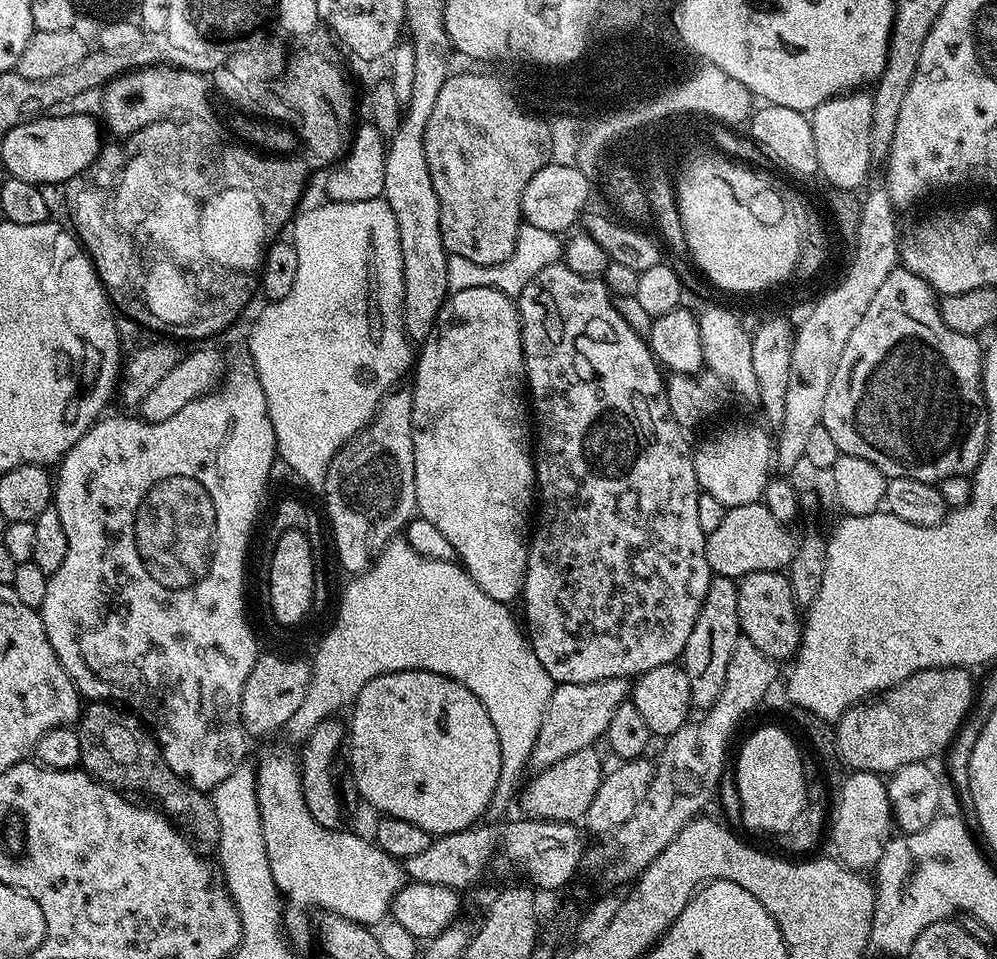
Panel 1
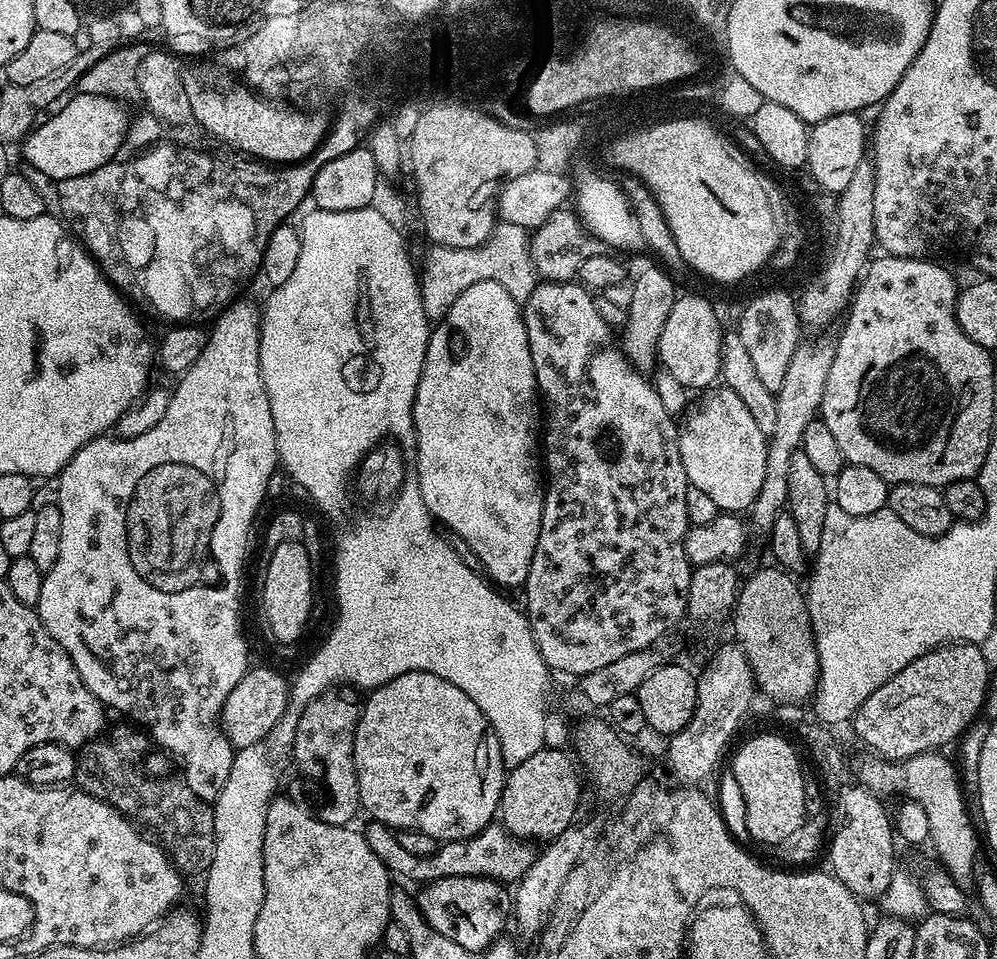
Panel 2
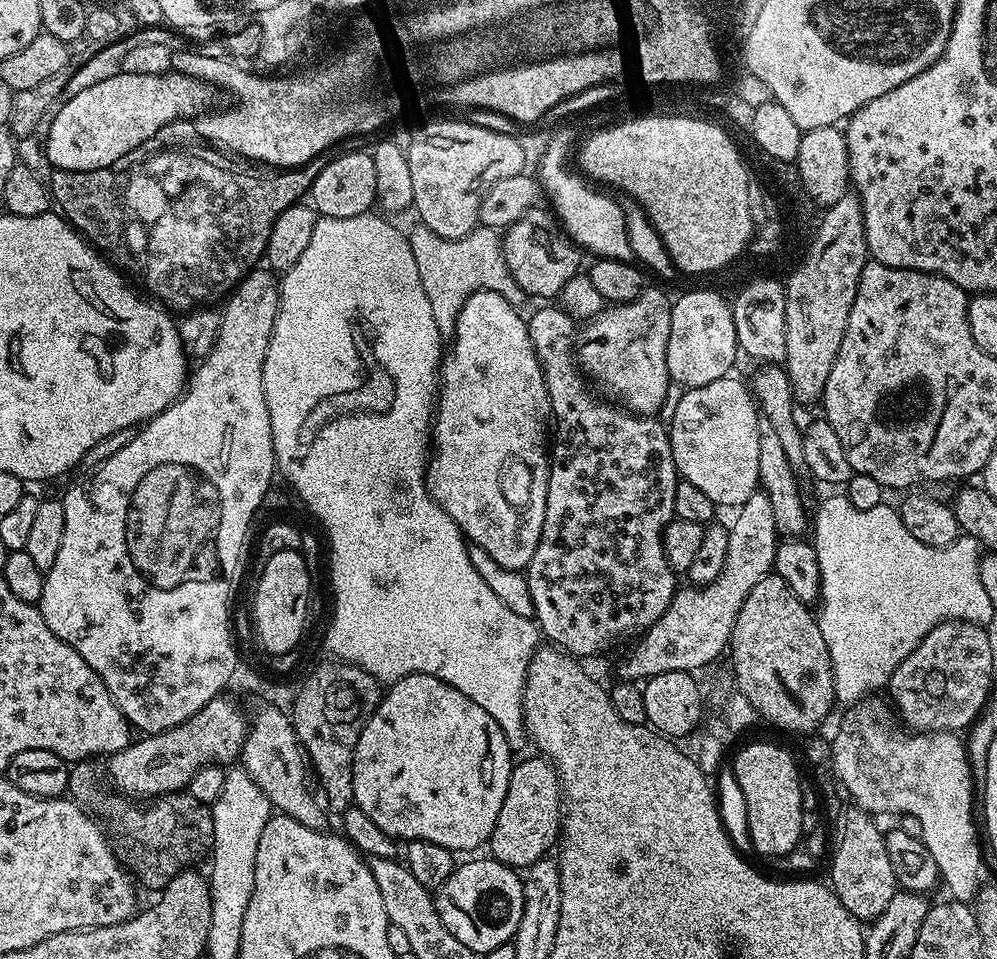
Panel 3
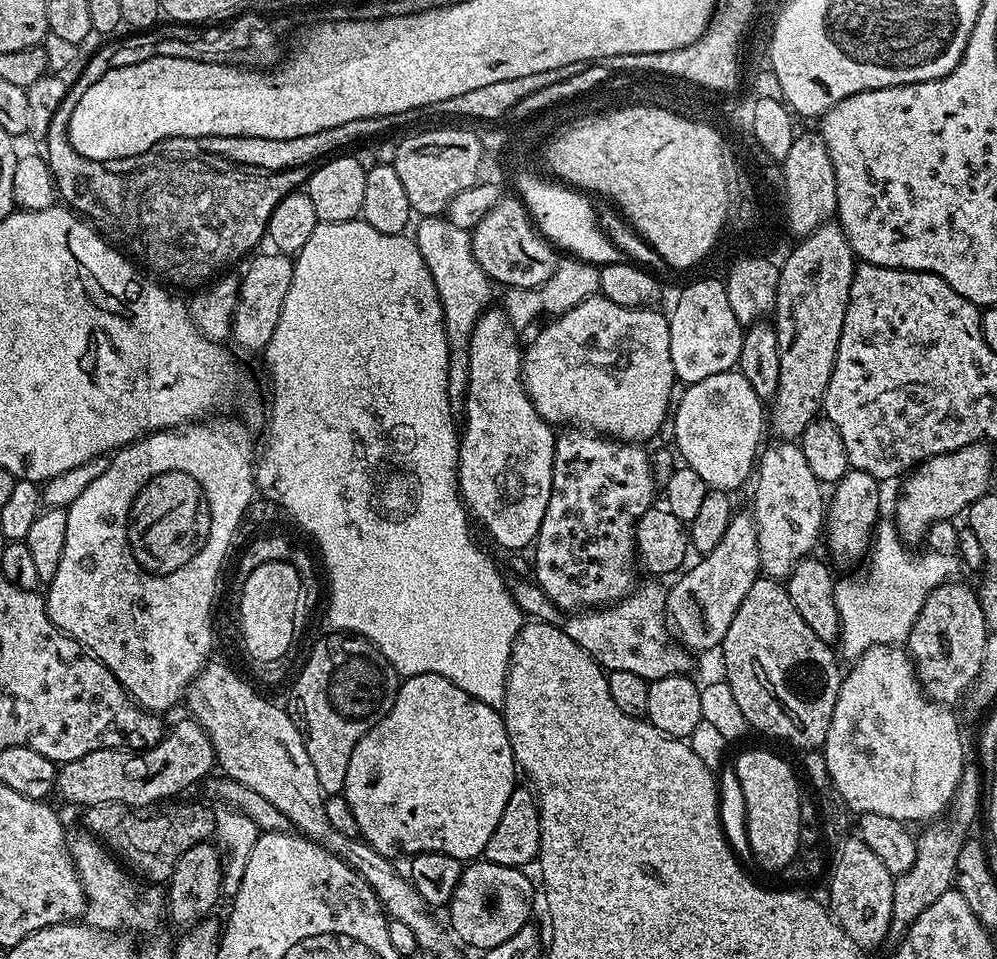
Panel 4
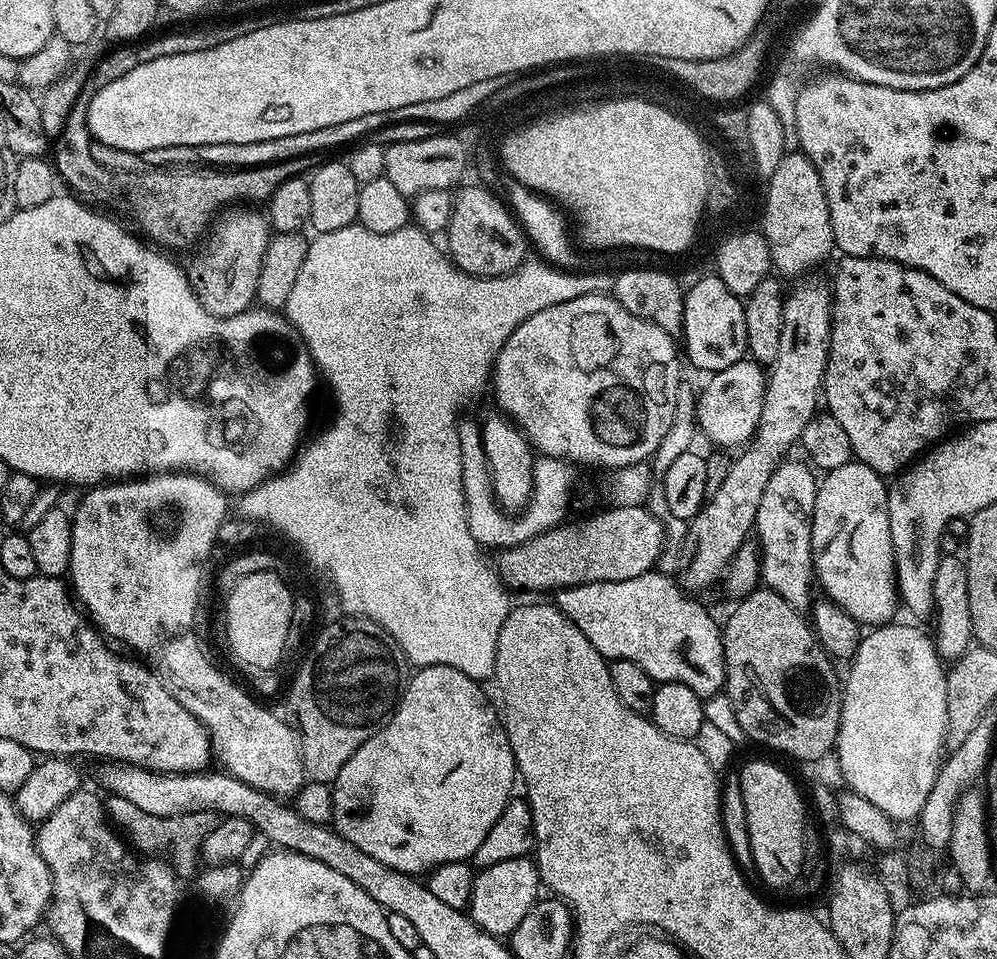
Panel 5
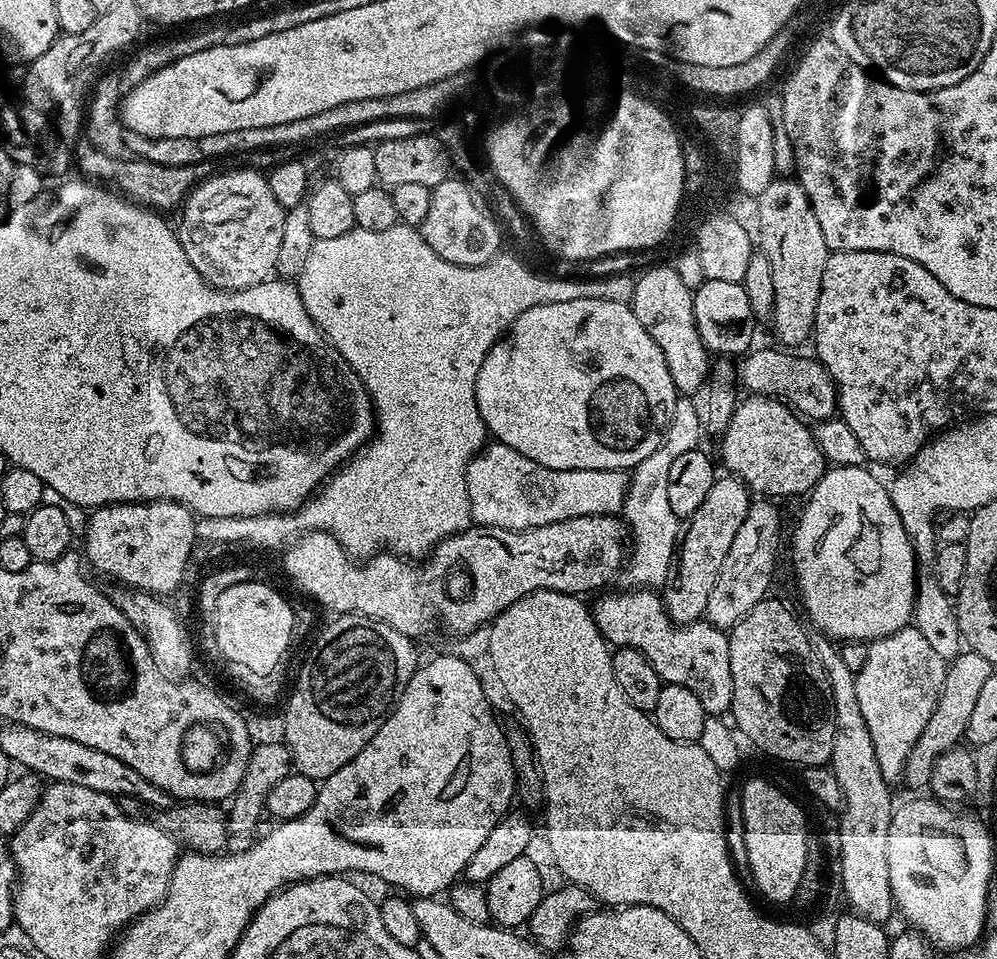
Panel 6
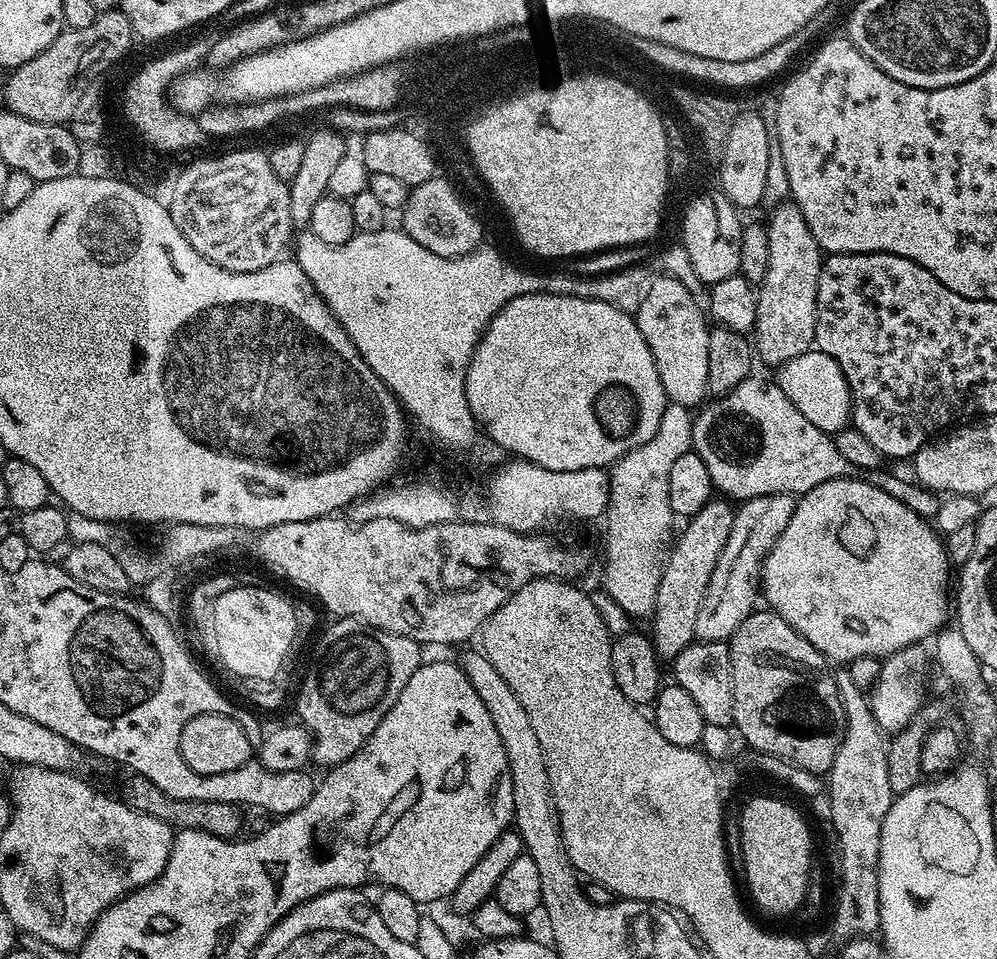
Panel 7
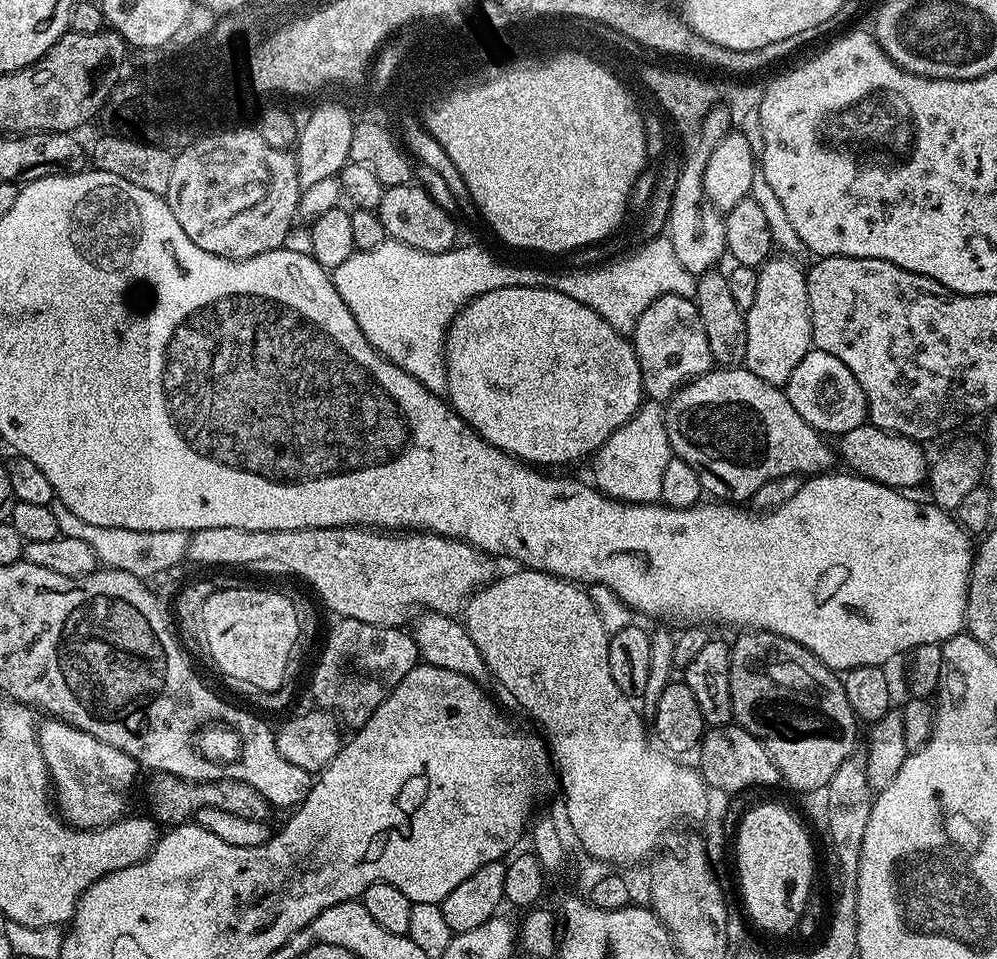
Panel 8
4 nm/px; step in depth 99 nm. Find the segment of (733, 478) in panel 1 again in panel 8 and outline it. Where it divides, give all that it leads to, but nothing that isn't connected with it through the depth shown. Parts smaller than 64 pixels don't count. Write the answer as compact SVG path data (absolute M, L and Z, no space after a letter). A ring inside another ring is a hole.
M819 350L808 352L806 358L802 358L802 362L794 368L786 391L790 406L802 414L814 431L829 437L839 438L868 420L866 394L862 392L862 386L858 386L858 378L854 378L854 374L850 374L850 370L846 370L846 366L842 366L834 354Z

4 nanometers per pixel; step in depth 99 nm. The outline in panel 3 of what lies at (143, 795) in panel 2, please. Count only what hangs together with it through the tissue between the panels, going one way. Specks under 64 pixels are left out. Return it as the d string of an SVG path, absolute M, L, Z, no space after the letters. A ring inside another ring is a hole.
M86 759L69 767L67 795L83 812L106 826L113 849L126 857L127 867L141 885L163 890L179 872L193 867L195 860L203 856L205 859L211 853L214 818L209 805L198 802L198 798L184 790L157 796L151 802L133 802L123 795L113 794L107 787L104 789L92 764L95 763L91 759Z

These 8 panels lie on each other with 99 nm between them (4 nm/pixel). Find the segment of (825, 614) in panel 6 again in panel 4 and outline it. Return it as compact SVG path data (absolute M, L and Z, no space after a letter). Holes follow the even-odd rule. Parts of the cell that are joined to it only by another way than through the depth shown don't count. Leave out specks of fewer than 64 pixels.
M850 470L834 485L830 503L826 508L826 544L832 551L831 559L840 564L852 564L855 560L863 561L869 555L872 538L880 516L881 481L870 474Z

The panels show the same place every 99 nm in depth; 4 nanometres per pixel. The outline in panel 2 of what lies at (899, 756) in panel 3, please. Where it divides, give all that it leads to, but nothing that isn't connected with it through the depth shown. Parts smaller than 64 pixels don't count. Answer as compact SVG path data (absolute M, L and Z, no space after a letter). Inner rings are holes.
M940 752L924 753L901 761L868 758L860 764L859 783L882 798L900 794L902 798L916 802L928 816L929 843L933 844L939 863L955 878L965 882L976 868L978 842L968 815L966 796L955 766Z

